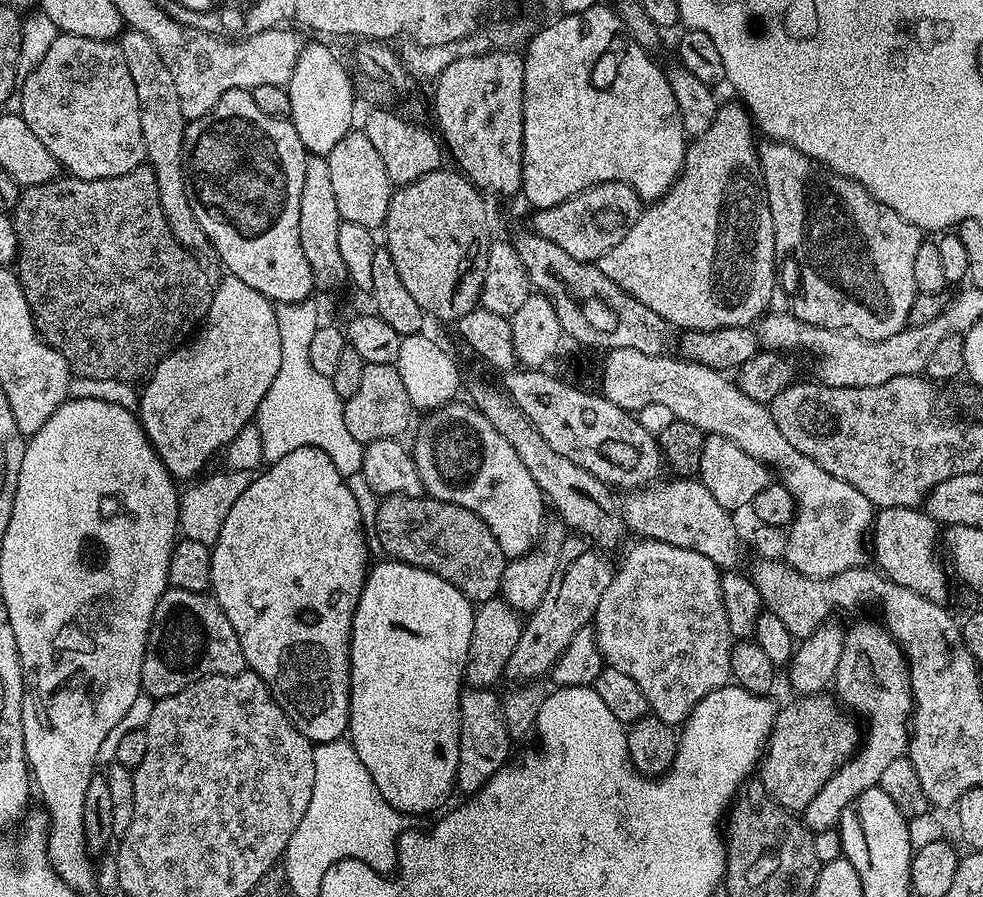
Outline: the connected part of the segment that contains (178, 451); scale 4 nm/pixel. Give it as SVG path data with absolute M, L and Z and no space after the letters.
M231 274L225 277L221 284L215 285L206 323L187 343L162 358L159 366L147 377L144 392L142 388L138 396L140 424L166 470L180 482L199 477L208 459L216 451L217 455L227 448L242 426L255 421L259 403L266 396L281 365L282 343L275 318L277 305L258 294L254 286L246 286L242 278Z

